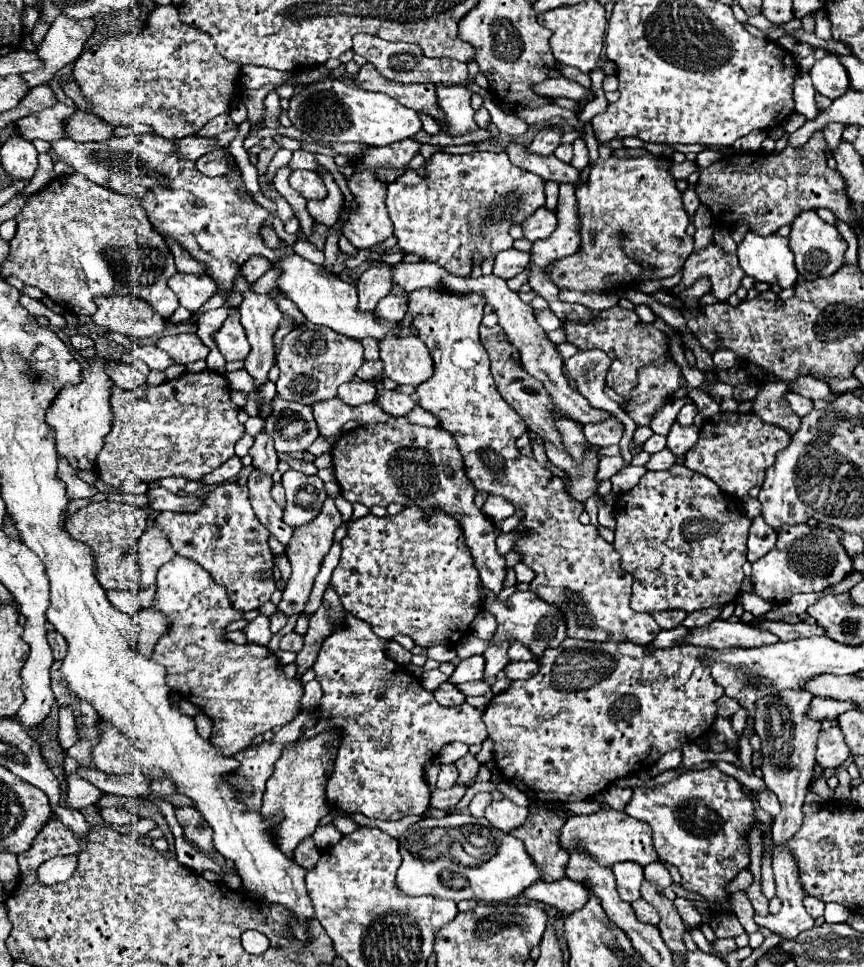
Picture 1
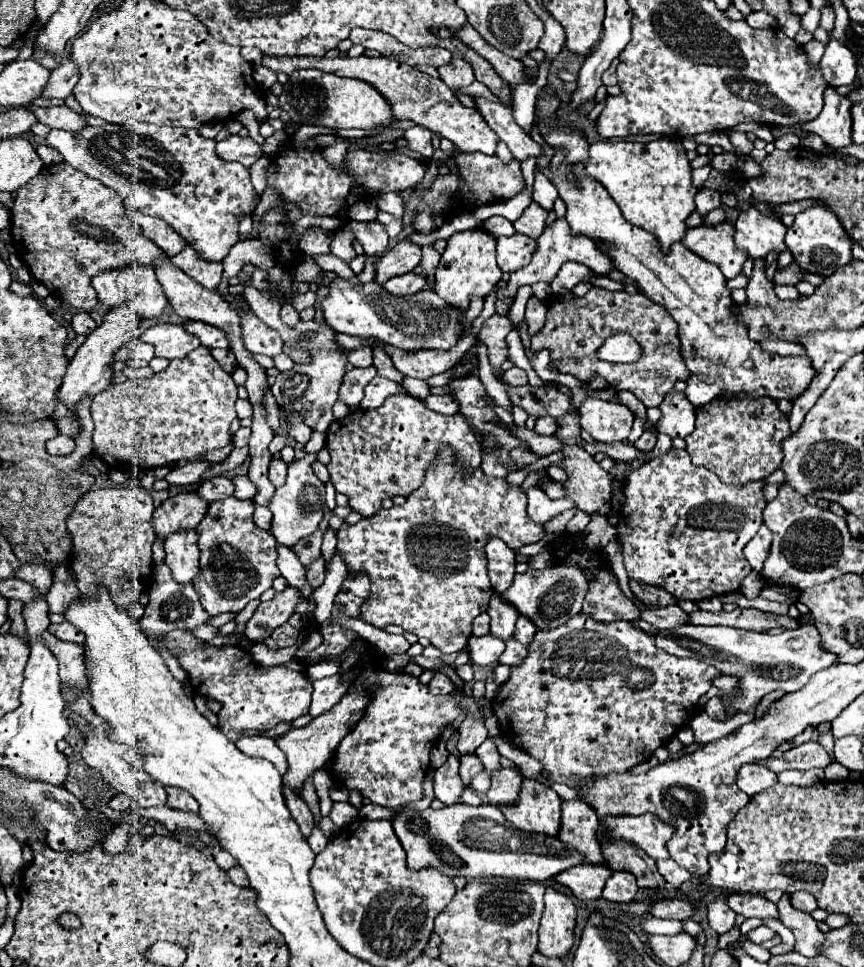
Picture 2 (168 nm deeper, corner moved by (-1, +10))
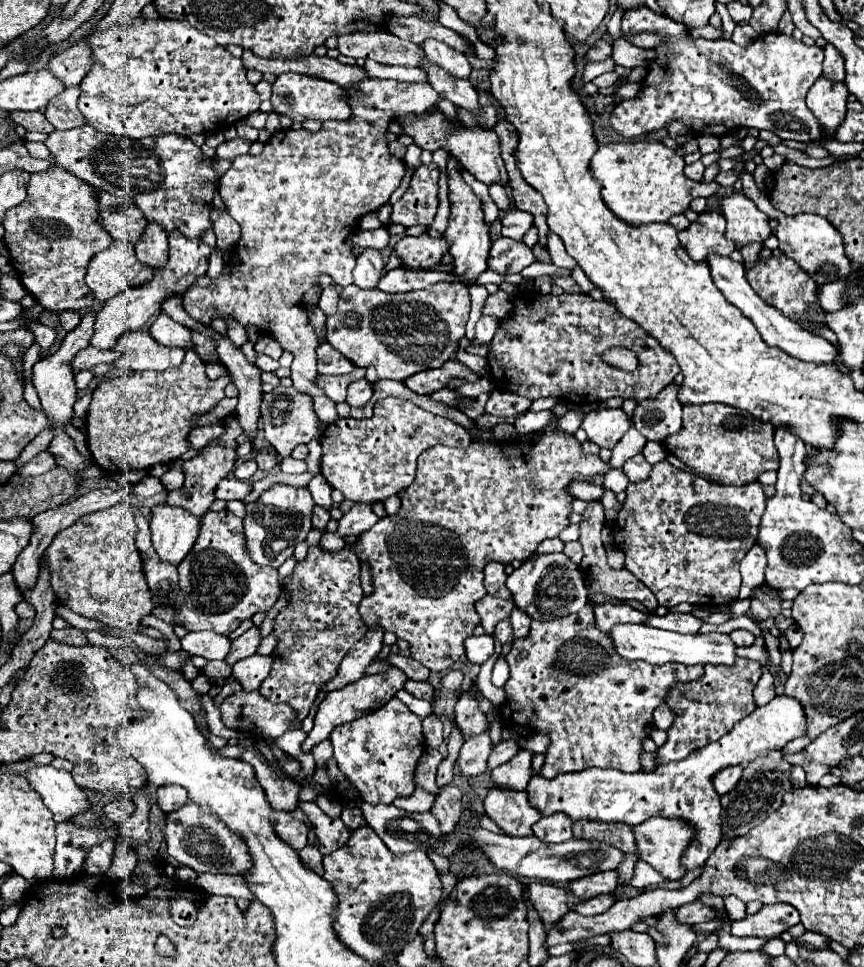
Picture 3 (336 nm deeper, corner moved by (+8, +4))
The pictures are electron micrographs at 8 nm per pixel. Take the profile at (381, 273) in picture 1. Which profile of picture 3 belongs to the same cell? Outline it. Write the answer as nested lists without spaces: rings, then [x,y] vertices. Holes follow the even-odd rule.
[[[421,234],[417,238],[411,236],[403,236],[397,244],[395,244],[395,254],[401,258],[401,266],[403,268],[435,268],[441,260],[441,256],[447,252],[447,242],[445,238],[433,240],[429,238],[429,234]]]

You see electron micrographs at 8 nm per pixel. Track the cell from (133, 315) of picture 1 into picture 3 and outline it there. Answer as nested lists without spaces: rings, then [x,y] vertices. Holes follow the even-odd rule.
[[[113,240],[107,250],[91,260],[85,282],[95,292],[95,298],[105,302],[121,290],[147,284],[151,278],[153,270],[137,260],[135,246],[125,240]]]

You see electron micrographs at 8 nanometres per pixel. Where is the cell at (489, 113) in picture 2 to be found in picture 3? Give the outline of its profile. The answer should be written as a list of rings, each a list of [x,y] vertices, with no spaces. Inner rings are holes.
[[[425,60],[425,64],[421,68],[427,70],[429,84],[439,92],[441,98],[451,100],[457,108],[465,108],[469,112],[479,112],[481,110],[479,94],[469,80],[457,80],[453,76],[447,76],[445,70],[433,66],[429,60]]]

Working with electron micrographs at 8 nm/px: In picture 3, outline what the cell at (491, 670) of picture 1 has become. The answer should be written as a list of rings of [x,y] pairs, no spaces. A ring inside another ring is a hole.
[[[485,596],[475,604],[475,610],[481,616],[481,626],[485,628],[487,634],[493,634],[497,622],[509,618],[513,608],[515,608],[513,600],[501,600],[493,596]]]

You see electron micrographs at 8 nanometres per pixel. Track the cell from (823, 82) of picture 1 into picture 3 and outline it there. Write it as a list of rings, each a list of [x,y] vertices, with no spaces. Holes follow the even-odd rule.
[[[833,44],[825,46],[823,76],[833,80],[833,82],[843,82],[845,80],[845,64],[843,64],[843,58],[839,56],[839,52],[837,52],[837,48]]]

